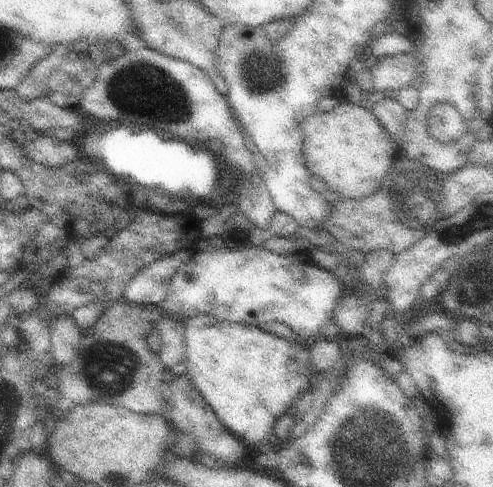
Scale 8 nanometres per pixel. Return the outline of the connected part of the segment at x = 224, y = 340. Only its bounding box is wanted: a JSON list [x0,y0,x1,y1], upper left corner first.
[183,315,315,453]

